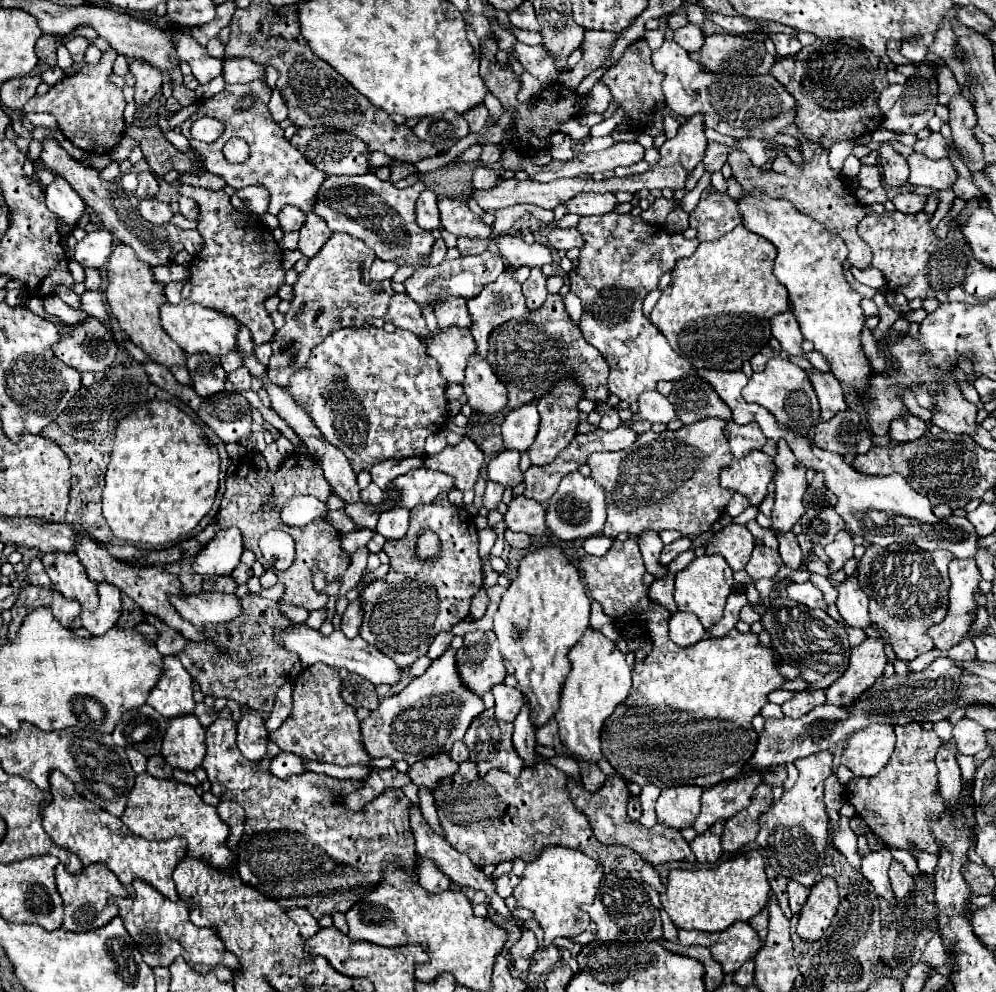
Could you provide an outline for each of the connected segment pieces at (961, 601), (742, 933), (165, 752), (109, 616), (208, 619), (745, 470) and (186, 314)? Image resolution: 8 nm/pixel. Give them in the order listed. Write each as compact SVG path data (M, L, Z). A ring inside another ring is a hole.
M954 558L948 564L950 570L950 602L948 602L948 614L942 622L932 624L928 628L928 636L934 640L934 648L938 650L950 650L952 646L960 644L962 638L968 634L972 622L976 620L976 600L974 592L980 582L980 570L976 562L970 560L958 560Z
M732 924L724 932L698 932L698 930L678 930L678 942L684 946L700 944L710 948L712 958L722 964L724 974L734 974L742 962L754 958L760 950L758 934L750 928L750 924Z
M194 714L168 718L168 728L162 740L160 754L172 768L194 770L202 764L206 754L204 726Z
M100 582L98 596L100 596L100 604L96 610L82 610L80 612L82 626L94 636L106 634L118 622L118 618L122 614L118 588L114 588L108 582Z
M198 592L188 596L170 596L170 602L194 626L222 624L242 614L238 608L238 598L234 594Z
M752 450L742 458L734 458L730 466L720 470L720 484L724 488L746 494L750 498L750 504L758 506L768 494L772 472L772 458L760 450Z
M182 300L180 304L170 304L164 302L160 306L160 322L164 332L186 352L208 352L212 356L220 356L226 352L232 352L236 348L236 332L238 332L238 322L230 316L224 316L222 312L214 312L210 308L204 308L196 302Z

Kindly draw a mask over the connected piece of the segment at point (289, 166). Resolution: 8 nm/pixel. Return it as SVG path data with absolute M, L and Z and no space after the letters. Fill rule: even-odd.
M254 80L250 86L246 86L246 84L226 86L220 94L210 96L210 98L202 98L202 100L194 102L196 112L188 120L184 120L180 124L182 134L190 140L194 152L204 162L206 170L212 172L212 174L222 176L228 186L232 186L232 188L244 188L244 186L252 184L252 186L266 188L270 192L270 208L268 208L270 214L278 214L284 204L292 204L292 206L298 206L304 212L310 212L310 208L314 204L314 196L316 196L322 180L326 178L326 174L320 172L320 170L316 170L310 162L306 162L304 156L298 152L298 148L294 148L290 144L290 140L284 138L284 130L270 116L270 110L268 110L270 96L272 96L272 88L266 82L262 82L262 80ZM238 88L248 88L246 92L258 94L258 100L256 100L256 104L254 104L252 110L240 112L236 108L236 104L238 104ZM262 88L266 88L266 92L262 92ZM202 116L212 116L212 118L220 120L226 126L224 132L222 132L222 136L216 142L206 144L206 142L198 142L194 138L190 138L192 122L196 122ZM234 136L244 138L248 142L248 146L250 146L250 158L244 164L230 164L224 158L224 154L222 154L224 144L230 138L234 138Z

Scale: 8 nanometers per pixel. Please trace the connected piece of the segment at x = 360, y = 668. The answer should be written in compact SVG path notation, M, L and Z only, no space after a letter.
M294 624L294 628L290 628L288 632L278 632L278 644L298 652L300 662L302 662L304 668L310 666L310 664L316 664L316 662L324 662L330 668L354 672L354 674L370 680L372 684L382 684L382 682L396 684L400 680L400 674L402 674L402 670L388 656L378 652L366 640L362 640L360 636L350 640L340 630L334 630L330 636L322 636L318 630L312 630L306 624L298 624L298 626Z

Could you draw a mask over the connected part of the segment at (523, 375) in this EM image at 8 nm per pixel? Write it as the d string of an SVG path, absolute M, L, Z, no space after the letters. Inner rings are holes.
M550 294L538 310L530 310L524 318L508 320L494 328L488 342L490 350L486 362L508 390L508 410L538 400L562 380L582 384L584 398L588 400L598 402L608 398L608 364L594 346L586 344L578 324L570 320L560 294Z

